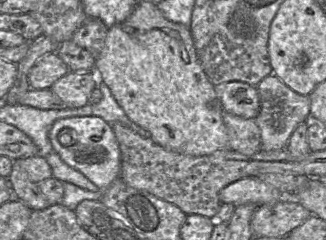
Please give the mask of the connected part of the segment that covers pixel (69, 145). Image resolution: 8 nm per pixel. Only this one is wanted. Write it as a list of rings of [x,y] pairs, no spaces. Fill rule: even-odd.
[[[83,116],[58,119],[49,131],[53,151],[70,167],[81,172],[101,191],[120,178],[121,154],[111,124],[100,117]]]

